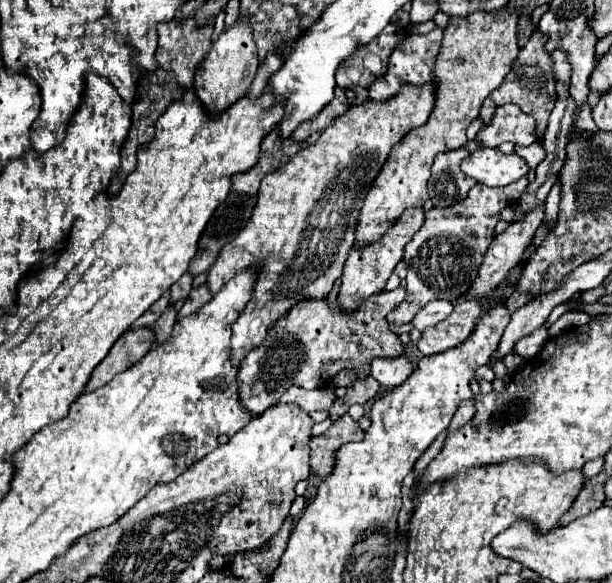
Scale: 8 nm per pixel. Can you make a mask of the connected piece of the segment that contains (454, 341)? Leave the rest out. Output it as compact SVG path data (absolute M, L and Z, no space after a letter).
M474 299L458 301L454 307L454 313L448 319L422 331L420 351L424 355L436 355L450 347L460 345L462 341L468 339L476 321L482 317L484 311L486 307L480 301L474 301Z

